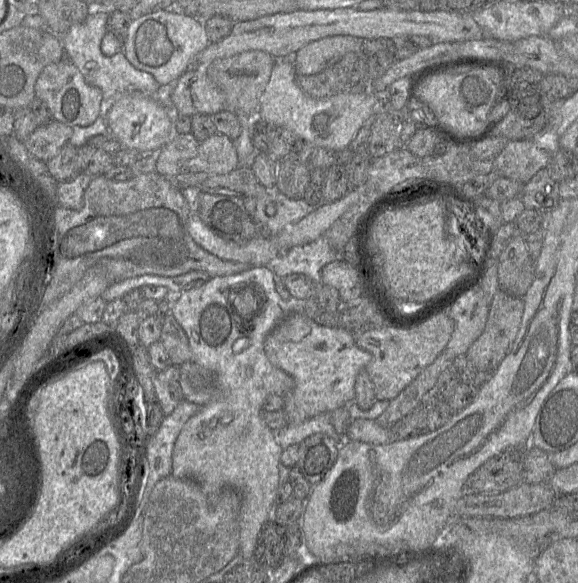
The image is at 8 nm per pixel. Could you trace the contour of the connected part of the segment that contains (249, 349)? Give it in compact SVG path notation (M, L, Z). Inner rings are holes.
M252 266L247 270L234 274L234 275L227 275L227 276L217 276L211 277L207 282L205 282L200 287L193 287L182 291L181 293L173 296L173 308L172 308L172 315L175 317L177 322L180 324L182 329L184 330L185 334L187 335L189 345L193 354L193 361L202 366L203 368L211 371L217 380L217 384L219 386L220 397L215 400L212 400L208 404L204 406L200 406L201 409L198 413L193 415L183 426L173 449L172 454L172 473L171 475L180 478L180 479L190 479L195 480L207 494L219 494L224 488L234 488L240 493L241 496L241 506L239 511L239 552L243 559L252 558L256 542L262 527L271 519L272 513L276 506L276 495L277 490L279 488L279 463L280 457L283 451L283 448L280 446L276 439L276 433L271 430L264 420L262 419L262 409L266 399L270 395L278 395L284 397L287 393L289 393L294 387L294 380L293 378L287 374L285 371L273 366L270 361L268 360L265 350L264 350L264 343L272 331L274 326L280 326L287 320L293 318L294 313L288 306L284 308L284 301L277 293L275 288L275 273L269 266ZM246 282L253 282L250 283L252 286L253 293L260 294L260 302L259 305L262 307L261 313L254 319L248 319L243 317L242 320L240 319L240 314L235 314L234 310L229 304L229 298L232 293L236 293L237 291L234 290L235 287L240 286L241 284L245 286Z

